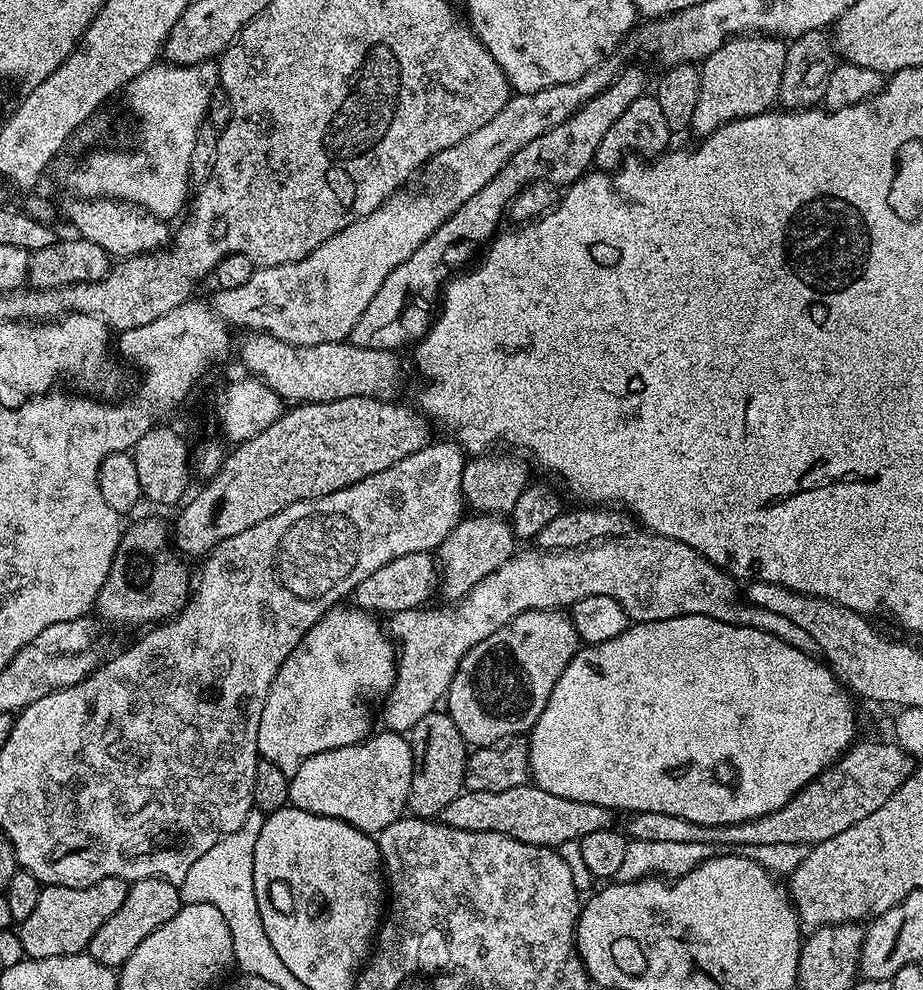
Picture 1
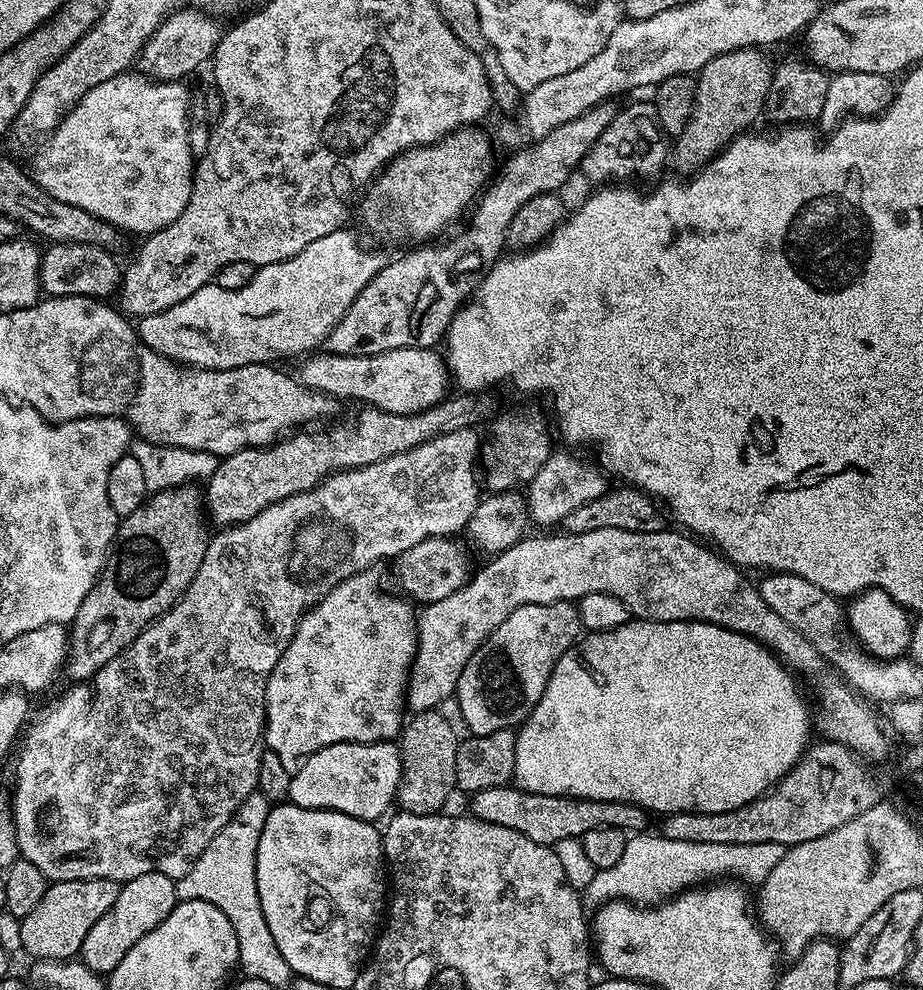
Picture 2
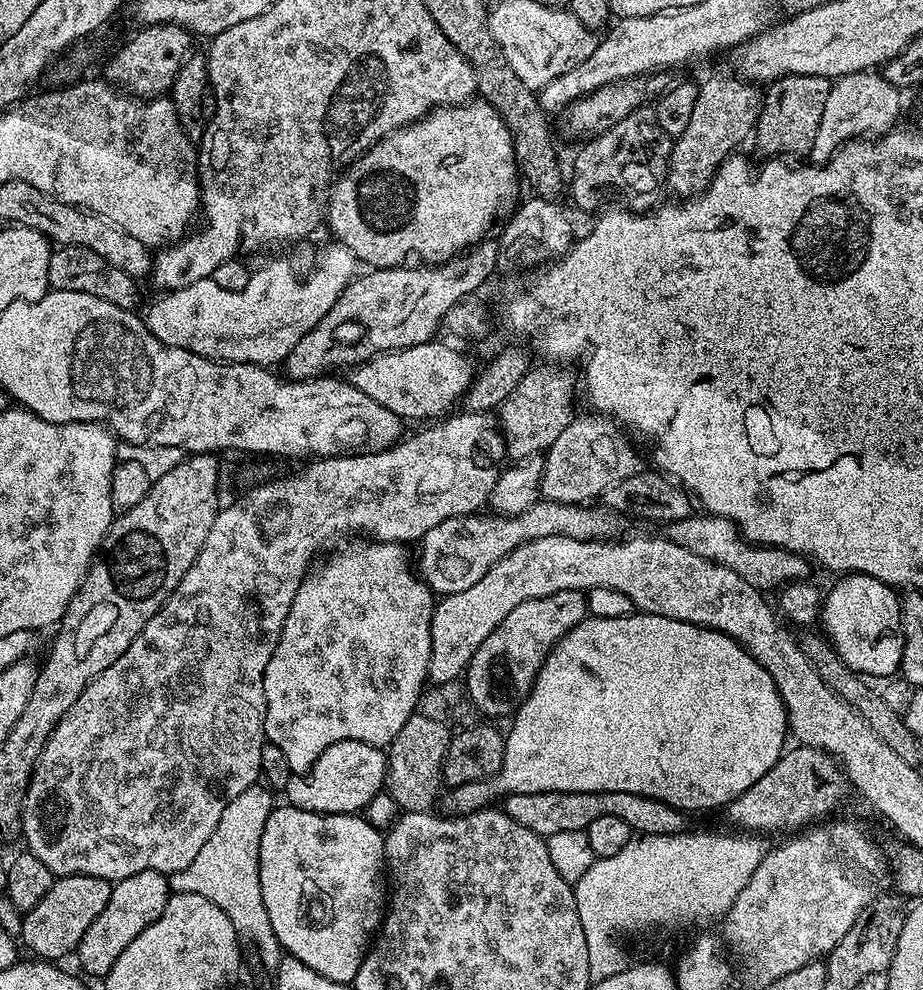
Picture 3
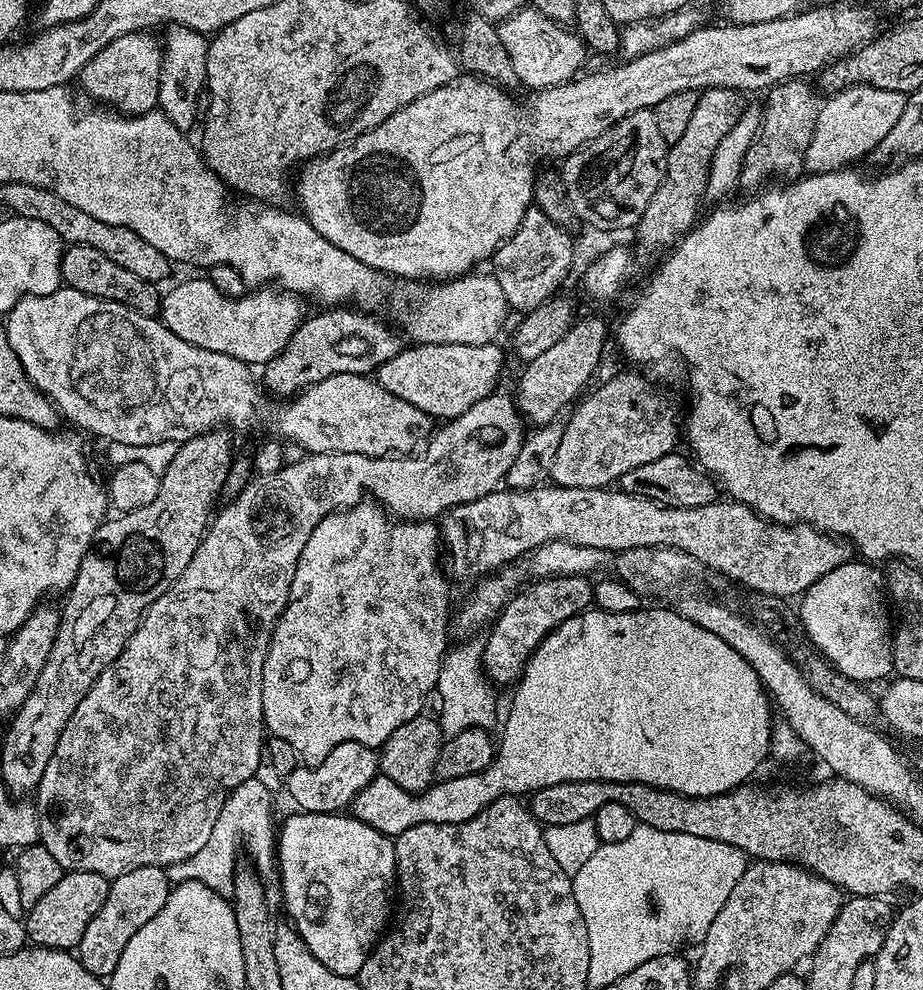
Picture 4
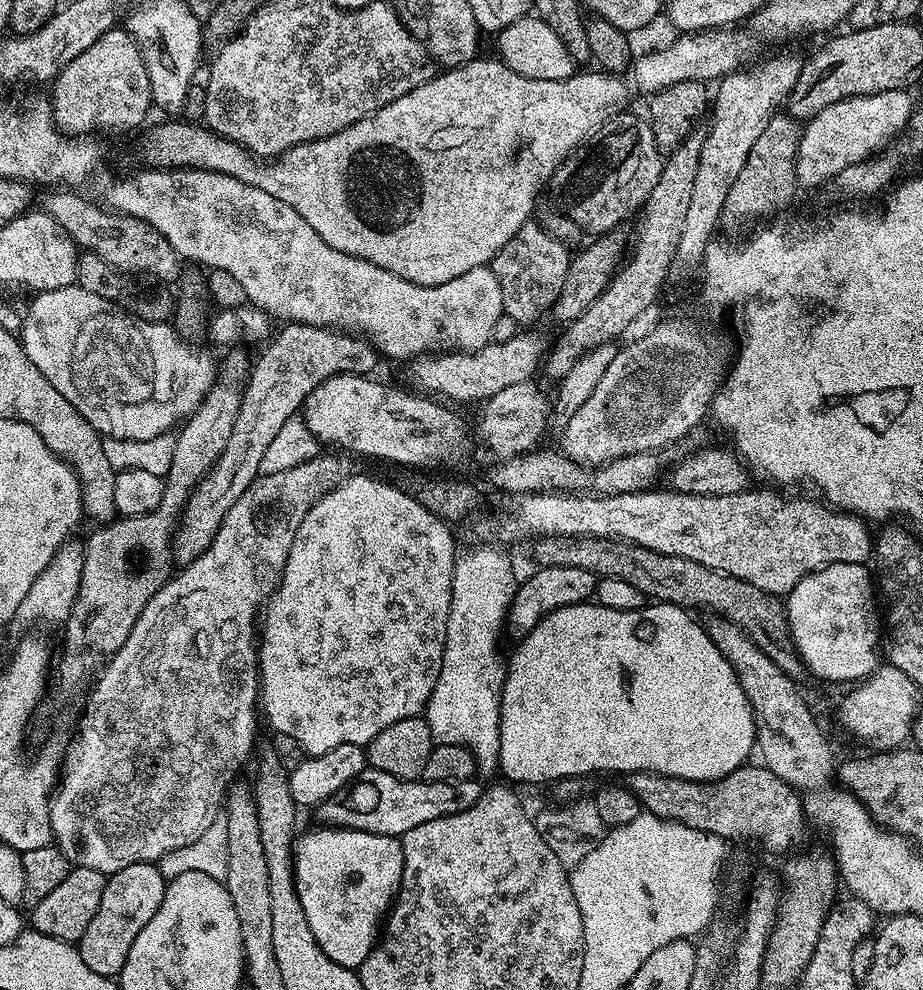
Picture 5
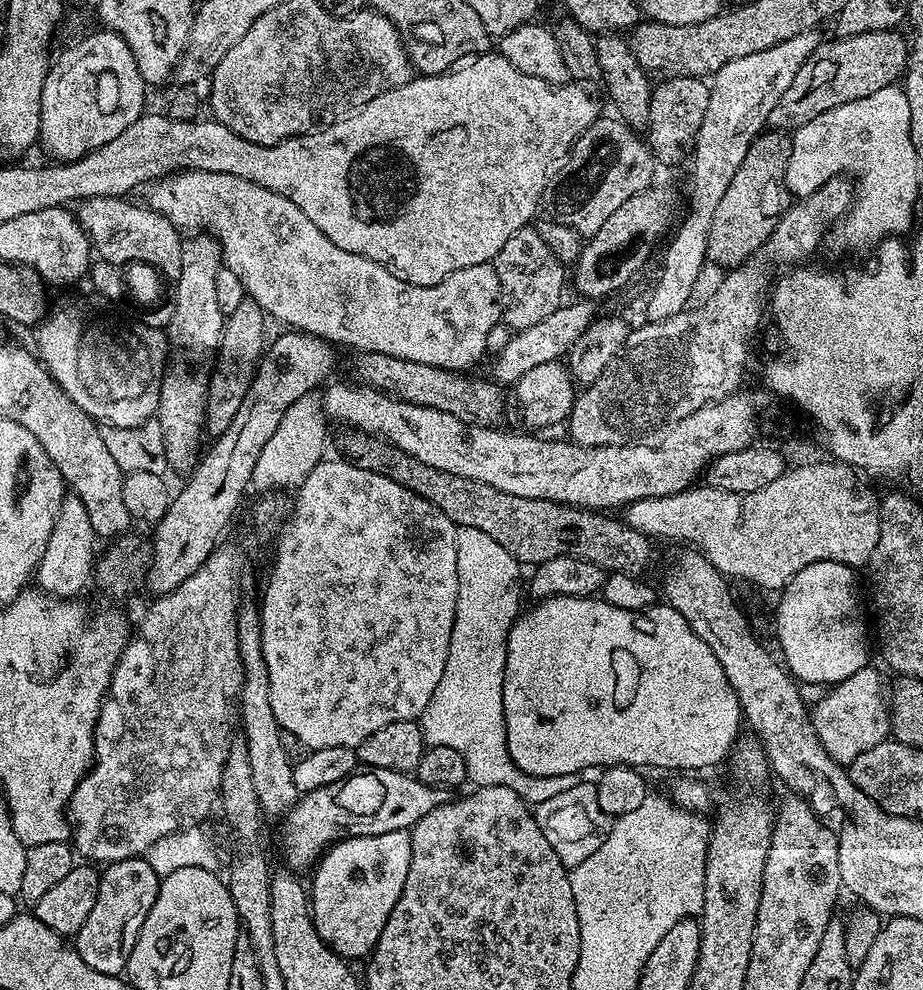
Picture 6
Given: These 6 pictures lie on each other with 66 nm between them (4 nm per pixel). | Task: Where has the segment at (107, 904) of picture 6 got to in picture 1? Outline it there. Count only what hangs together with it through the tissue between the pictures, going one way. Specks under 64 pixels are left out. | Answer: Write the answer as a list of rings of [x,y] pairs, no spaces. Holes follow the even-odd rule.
[[[162,878],[131,881],[126,902],[122,902],[122,906],[118,906],[118,911],[110,918],[106,918],[106,922],[102,922],[98,934],[90,938],[86,949],[87,955],[102,962],[102,966],[113,970],[119,969],[120,965],[126,962],[126,958],[130,958],[130,954],[138,950],[138,942],[142,942],[142,938],[150,938],[150,934],[154,934],[158,926],[166,926],[166,922],[170,922],[170,918],[174,918],[174,914],[178,914],[181,907],[180,890],[177,885]]]

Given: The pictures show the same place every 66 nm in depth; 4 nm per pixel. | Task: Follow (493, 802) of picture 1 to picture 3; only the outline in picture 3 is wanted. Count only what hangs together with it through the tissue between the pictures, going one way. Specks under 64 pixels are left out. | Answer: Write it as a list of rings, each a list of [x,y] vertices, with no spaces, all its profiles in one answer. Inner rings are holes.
[[[539,792],[538,794],[514,794],[502,800],[502,811],[510,814],[514,822],[534,830],[534,834],[545,838],[567,831],[584,832],[590,822],[609,816],[618,818],[630,826],[633,833],[641,836],[678,836],[685,831],[685,813],[661,800],[646,798],[638,794],[621,792]]]

